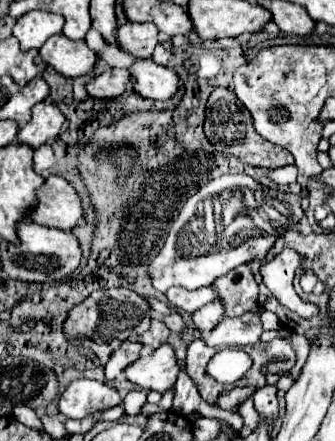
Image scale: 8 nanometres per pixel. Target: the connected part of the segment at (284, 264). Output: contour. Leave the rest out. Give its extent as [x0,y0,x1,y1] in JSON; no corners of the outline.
[261,249,317,319]

